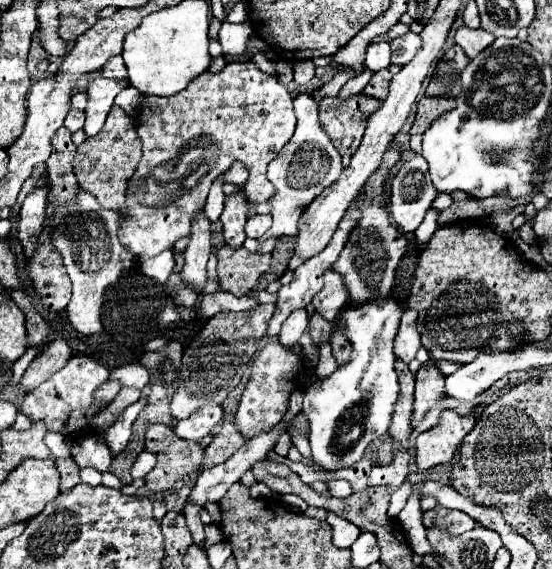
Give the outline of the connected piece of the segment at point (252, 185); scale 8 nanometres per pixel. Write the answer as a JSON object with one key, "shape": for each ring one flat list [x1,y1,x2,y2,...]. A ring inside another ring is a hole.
{"shape":[[233,61,233,63,227,63,227,65,223,67,223,71,219,71,219,73,203,71,197,79,193,79,193,81,189,83,187,89,183,89,183,91,179,91,177,95,167,97,167,99,161,99,161,97,155,97,155,95,141,95,141,113,139,113,139,117,137,117,137,133,139,133,139,137,141,137,141,141,143,141,143,157,141,157,141,161,137,163,137,169,135,169,133,177,131,177,129,183,127,183,127,195,125,195,125,209,127,209,127,213,121,213,121,219,119,219,119,241,121,241,121,245,123,245,125,249,129,249,131,253,135,253,135,257,139,259,139,263,143,263,145,259,151,259,151,257,159,255,159,253,165,251,165,249,173,249,173,245,175,245,179,239,183,239,183,237,189,235,191,219,193,219,193,215,205,205,209,187,211,187,211,183,215,181,215,177,221,175,225,169,229,169,235,161,241,161,241,163,245,165,245,169,249,171,249,179,247,179,247,183,243,185,243,191,245,191,247,199,249,199,251,203,265,203,265,201,269,199,269,195,273,195,273,185,269,183,269,179,267,179,267,175,265,175,265,167,267,167,269,161,273,161,275,155,285,147,285,143,291,139,293,131,295,131,295,113,293,113,293,101,291,101,289,91,287,91,283,85,279,85,271,75,263,73,253,61,245,61,245,63,235,63,235,61]]}

